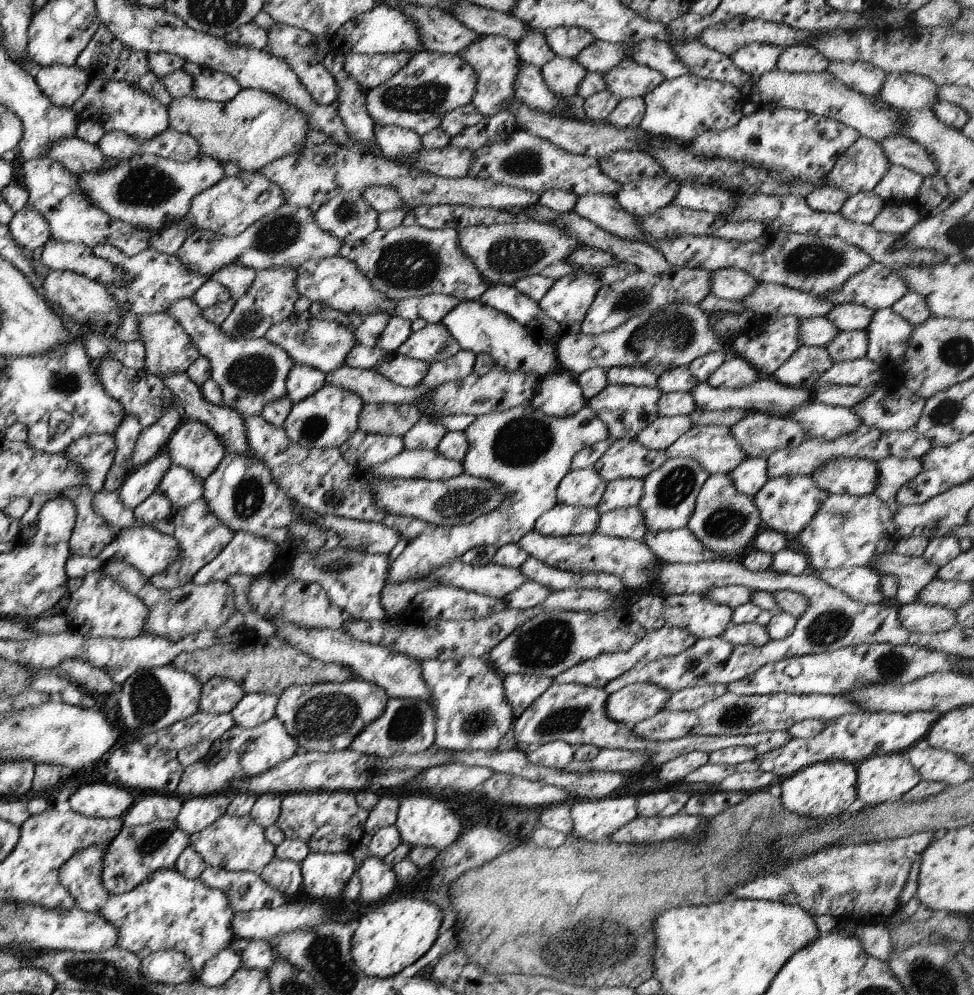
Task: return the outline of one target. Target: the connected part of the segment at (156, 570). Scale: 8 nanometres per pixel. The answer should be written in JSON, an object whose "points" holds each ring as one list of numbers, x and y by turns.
{"points":[[136,524,131,528,116,530,115,538,104,546,96,557,103,565,111,562,124,562,135,568,141,576,149,579,153,574,163,574,165,568,169,566,169,562,177,560,177,554,179,554,179,548,172,536,157,532,150,525]]}

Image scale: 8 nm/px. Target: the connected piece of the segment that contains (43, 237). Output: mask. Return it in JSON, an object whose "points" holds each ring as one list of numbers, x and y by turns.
{"points":[[21,208,13,213,11,222,6,226,13,238,13,244,25,248,27,252,43,246,51,236,47,228,47,221,43,216,31,208]]}

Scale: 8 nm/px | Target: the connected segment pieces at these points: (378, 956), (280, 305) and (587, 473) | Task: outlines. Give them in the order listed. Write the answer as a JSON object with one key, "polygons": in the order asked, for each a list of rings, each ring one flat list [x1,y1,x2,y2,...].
{"polygons":[[[397,898,395,902,381,902,361,914,351,936,351,958,363,974,387,978,403,972,417,962,435,942,441,926,442,914,438,906,428,900]],[[268,268,255,271,255,278,247,292,234,301,231,312,219,325,227,338,261,338,270,326,285,320,294,310,299,294,296,291,296,269]],[[591,468,568,470,556,488,556,502,571,506,597,506,607,482]]]}

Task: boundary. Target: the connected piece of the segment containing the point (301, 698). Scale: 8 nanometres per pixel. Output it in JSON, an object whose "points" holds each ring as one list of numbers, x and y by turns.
{"points":[[361,679,302,684,289,686,279,694,274,715,295,740,298,752,335,752,348,748,367,724,383,714,387,699,383,689]]}

